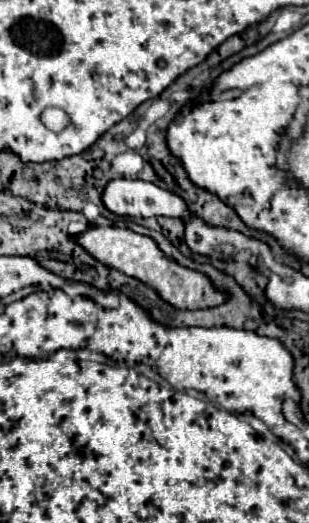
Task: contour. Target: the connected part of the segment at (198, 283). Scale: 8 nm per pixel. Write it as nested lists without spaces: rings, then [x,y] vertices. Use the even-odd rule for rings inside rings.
[[[93,226],[85,232],[81,232],[77,238],[77,244],[83,246],[95,260],[105,264],[107,268],[119,270],[131,278],[141,280],[143,284],[151,286],[161,300],[171,304],[177,310],[203,310],[203,308],[213,308],[225,302],[227,294],[215,290],[209,282],[207,276],[201,272],[189,270],[179,266],[177,262],[169,260],[153,242],[149,236],[135,234],[133,230],[127,228],[115,228],[115,226]]]

